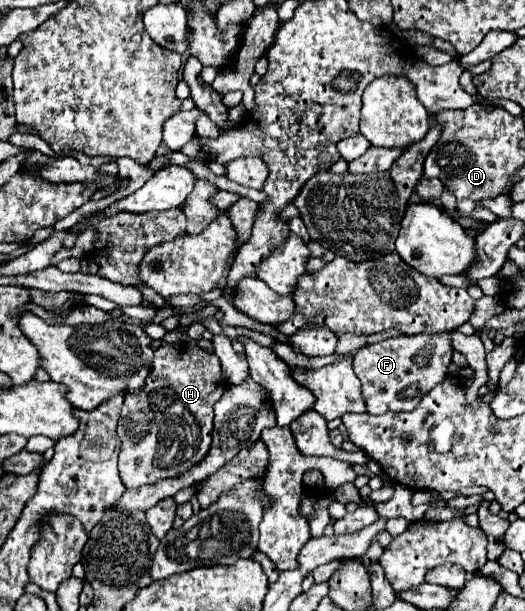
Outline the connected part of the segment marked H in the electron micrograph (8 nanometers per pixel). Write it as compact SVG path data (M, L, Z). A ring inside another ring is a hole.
M163 344L155 350L153 372L145 380L145 386L137 394L125 396L121 408L121 420L117 426L117 436L121 438L119 452L119 474L123 484L129 488L129 480L143 480L147 484L161 482L163 478L175 478L183 470L199 464L207 450L211 448L213 430L213 404L223 396L227 382L223 380L219 358L203 348L191 348L187 344Z

